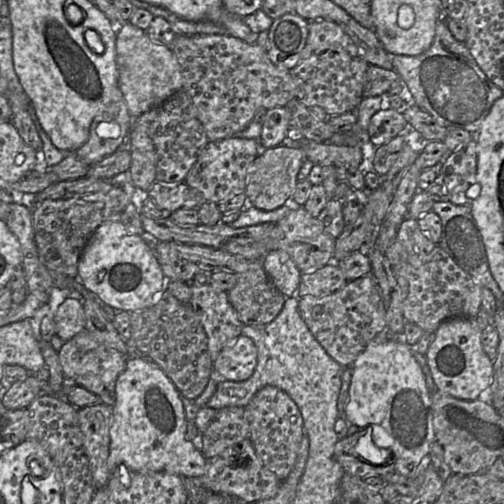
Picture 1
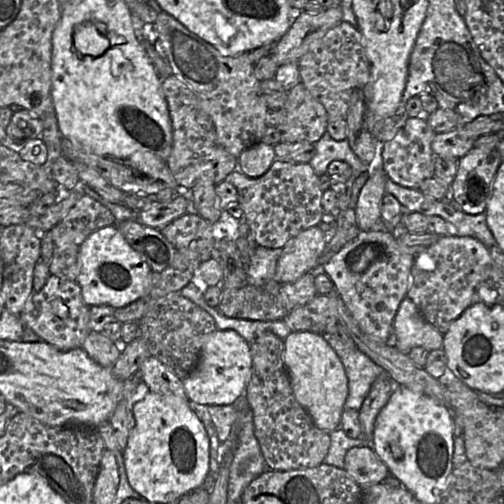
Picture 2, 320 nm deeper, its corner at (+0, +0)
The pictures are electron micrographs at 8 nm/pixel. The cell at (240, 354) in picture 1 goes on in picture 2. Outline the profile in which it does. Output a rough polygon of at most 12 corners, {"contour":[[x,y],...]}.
{"contour":[[216,329],[182,379],[190,401],[230,405],[251,376],[250,344]]}

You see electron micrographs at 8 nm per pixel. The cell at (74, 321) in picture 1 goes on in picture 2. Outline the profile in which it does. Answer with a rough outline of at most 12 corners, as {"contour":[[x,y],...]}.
{"contour":[[116,225],[79,249],[87,306],[124,308],[152,270]]}

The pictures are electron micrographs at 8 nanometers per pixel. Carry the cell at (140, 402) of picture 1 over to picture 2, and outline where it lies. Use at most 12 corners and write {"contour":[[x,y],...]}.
{"contour":[[148,392],[122,451],[152,503],[211,492],[210,442],[189,404]]}

